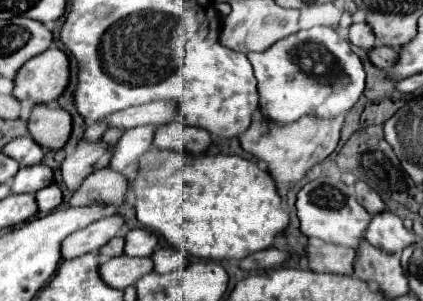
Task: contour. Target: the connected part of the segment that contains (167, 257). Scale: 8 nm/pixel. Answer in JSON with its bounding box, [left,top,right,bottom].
[150,247,186,273]

